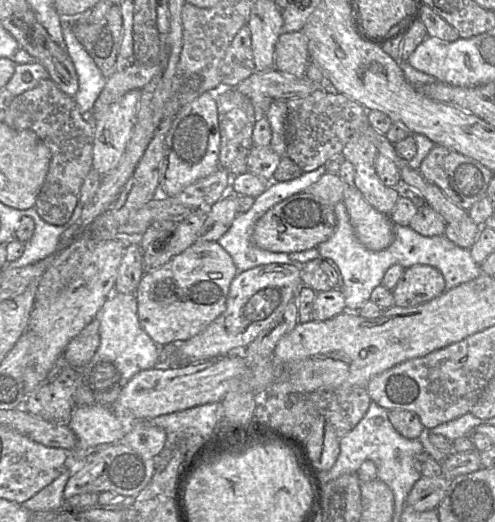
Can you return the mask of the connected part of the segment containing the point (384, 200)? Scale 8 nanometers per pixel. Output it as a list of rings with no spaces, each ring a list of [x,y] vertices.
[[[355,133],[341,152],[355,169],[354,185],[377,211],[391,215],[400,195],[398,188],[385,186],[376,172],[376,146],[363,134]]]

